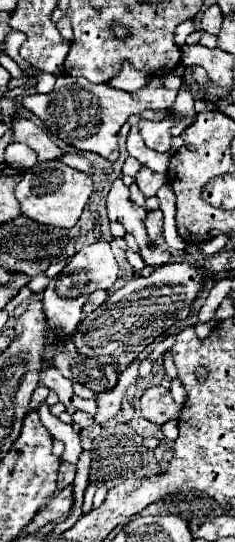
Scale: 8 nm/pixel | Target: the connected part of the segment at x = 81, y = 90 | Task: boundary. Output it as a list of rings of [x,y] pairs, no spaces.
[[[58,76],[56,86],[50,94],[30,94],[22,100],[22,106],[26,106],[30,112],[34,112],[48,130],[64,140],[66,144],[82,150],[82,152],[96,152],[104,156],[110,162],[116,162],[118,152],[118,130],[124,126],[124,122],[146,108],[156,110],[170,110],[176,100],[176,90],[168,90],[162,84],[162,78],[150,78],[150,82],[140,88],[138,92],[130,94],[124,90],[116,90],[110,84],[90,84],[84,78],[72,78],[72,76]]]

